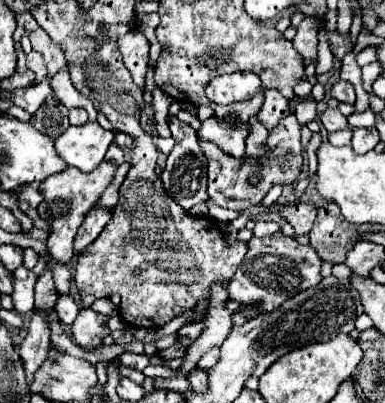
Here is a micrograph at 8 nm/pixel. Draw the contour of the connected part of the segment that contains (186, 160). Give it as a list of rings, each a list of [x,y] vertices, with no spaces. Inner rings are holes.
[[[169,116],[169,128],[171,128],[173,138],[177,140],[177,144],[175,144],[175,148],[171,150],[171,154],[169,154],[169,158],[167,158],[167,166],[165,166],[163,174],[161,174],[161,180],[163,180],[163,186],[165,186],[167,194],[169,194],[183,210],[191,210],[195,204],[205,202],[205,204],[209,206],[209,216],[211,216],[213,220],[221,220],[221,222],[231,222],[231,220],[235,220],[239,214],[235,214],[235,212],[231,212],[231,210],[219,208],[219,206],[211,204],[209,198],[207,198],[207,172],[205,172],[207,160],[205,160],[205,154],[201,152],[201,146],[199,146],[197,136],[195,136],[197,132],[195,132],[189,124],[181,122],[177,116]]]

